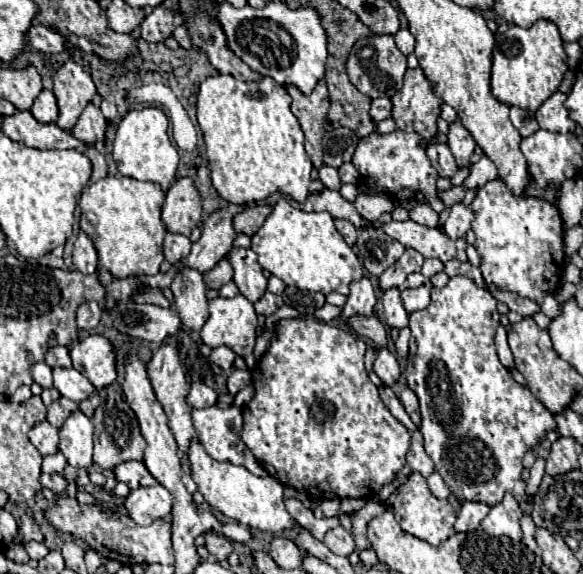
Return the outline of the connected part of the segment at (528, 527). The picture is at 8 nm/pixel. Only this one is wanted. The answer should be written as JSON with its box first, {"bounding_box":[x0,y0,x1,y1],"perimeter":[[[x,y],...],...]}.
{"bounding_box":[522,515,540,551],"perimeter":[[[526,515],[526,517],[522,517],[522,531],[524,531],[524,543],[532,549],[532,551],[540,551],[538,549],[538,545],[536,545],[536,539],[534,539],[534,533],[536,533],[536,525],[534,525],[534,521],[532,521],[532,517],[530,515]]]}

